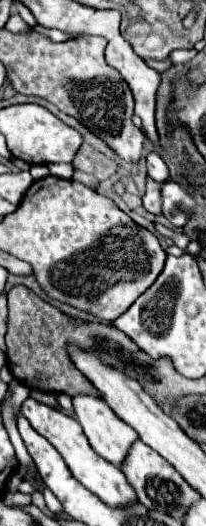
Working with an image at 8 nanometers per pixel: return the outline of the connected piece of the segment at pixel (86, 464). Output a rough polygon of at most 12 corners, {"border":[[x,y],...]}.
{"border":[[27,398],[21,414],[105,504],[137,502],[75,418]]}

